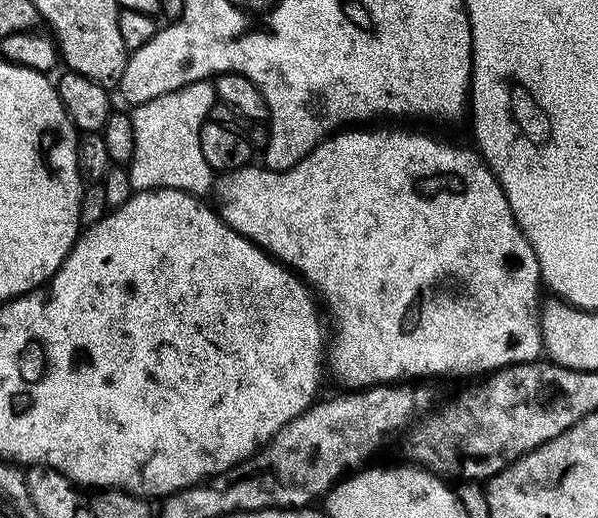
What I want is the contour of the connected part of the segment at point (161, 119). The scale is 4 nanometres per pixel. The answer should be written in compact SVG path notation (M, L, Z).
M209 81L194 82L176 92L168 92L164 96L156 96L156 100L148 100L148 104L133 107L134 119L134 157L128 163L130 182L135 191L139 190L180 190L186 194L204 196L213 189L216 181L200 147L200 128L208 120L212 106L217 103L217 94L213 83Z

